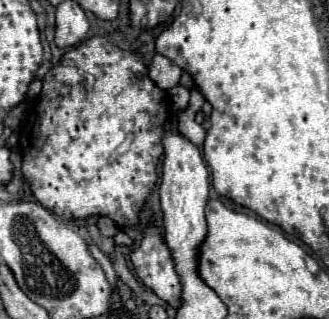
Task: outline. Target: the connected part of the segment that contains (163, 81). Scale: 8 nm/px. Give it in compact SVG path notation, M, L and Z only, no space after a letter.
M155 54L151 64L149 64L149 78L155 82L155 86L159 86L161 90L169 90L175 88L179 84L179 76L181 76L181 68L171 62L169 58Z

